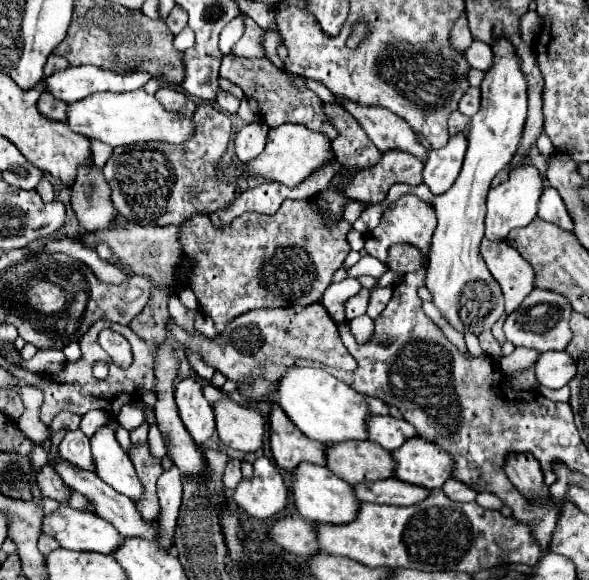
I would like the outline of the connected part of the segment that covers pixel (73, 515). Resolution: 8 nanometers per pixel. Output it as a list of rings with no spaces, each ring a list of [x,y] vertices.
[[[64,503],[42,519],[42,533],[54,537],[64,549],[96,553],[112,553],[122,539],[106,519]]]

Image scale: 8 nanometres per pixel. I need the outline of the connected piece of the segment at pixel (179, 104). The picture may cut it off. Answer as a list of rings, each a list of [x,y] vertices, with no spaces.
[[[162,85],[156,93],[156,99],[164,105],[166,111],[170,113],[180,113],[184,117],[192,117],[194,115],[194,109],[196,109],[196,103],[186,97],[186,93],[178,91],[176,87],[170,87],[170,85]]]

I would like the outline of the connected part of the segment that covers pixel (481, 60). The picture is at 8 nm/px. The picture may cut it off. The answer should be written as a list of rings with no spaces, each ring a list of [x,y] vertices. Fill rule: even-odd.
[[[472,41],[472,45],[464,51],[464,57],[470,67],[480,71],[486,71],[492,65],[492,51],[484,41]]]

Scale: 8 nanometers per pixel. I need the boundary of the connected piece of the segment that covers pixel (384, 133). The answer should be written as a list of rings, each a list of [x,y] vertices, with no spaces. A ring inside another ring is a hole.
[[[344,99],[340,101],[346,111],[362,123],[362,129],[368,133],[372,143],[380,147],[380,151],[404,151],[422,161],[426,159],[428,149],[418,141],[416,133],[404,119],[384,107],[360,107],[356,103],[346,103]]]

